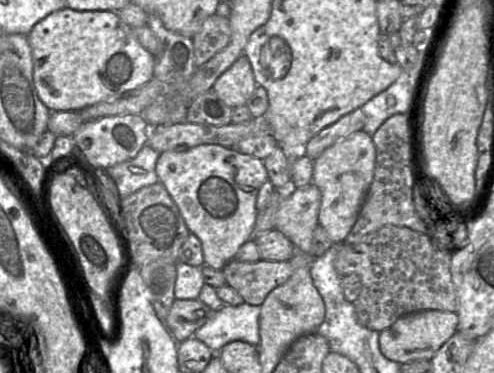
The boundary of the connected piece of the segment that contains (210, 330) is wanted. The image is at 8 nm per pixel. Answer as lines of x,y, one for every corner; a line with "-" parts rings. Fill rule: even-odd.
242,303
240,305
224,304
214,312
207,322
196,330
193,337
204,342
213,352
219,352
229,342
240,340
256,347
260,344
261,306

